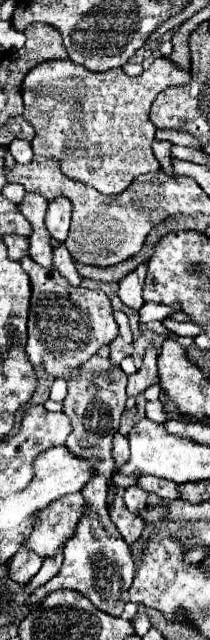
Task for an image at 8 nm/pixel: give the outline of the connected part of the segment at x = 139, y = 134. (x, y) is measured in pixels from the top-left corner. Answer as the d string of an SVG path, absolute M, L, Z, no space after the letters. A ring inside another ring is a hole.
M165 57L155 59L155 65L143 71L143 75L139 77L129 77L123 73L123 69L93 73L81 65L73 65L69 59L43 61L25 75L21 89L25 101L23 117L35 129L35 137L31 141L33 151L35 155L45 155L45 157L49 155L59 159L61 171L69 179L95 187L105 195L117 195L125 191L137 175L159 169L159 161L151 151L155 133L153 133L153 125L149 123L149 109L161 91L169 87L181 87L189 83L189 79L193 77L187 69L177 67L171 59Z

